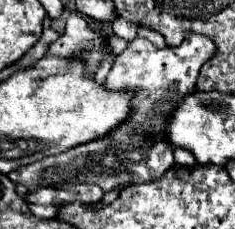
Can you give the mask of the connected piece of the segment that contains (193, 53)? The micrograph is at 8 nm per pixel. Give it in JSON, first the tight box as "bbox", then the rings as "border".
{"bbox":[17,33,215,193],"border":[[[191,33],[179,47],[157,49],[147,39],[133,39],[129,47],[115,57],[113,67],[105,79],[107,91],[133,91],[131,115],[119,123],[107,137],[93,139],[79,147],[67,149],[53,157],[43,157],[37,163],[17,170],[17,181],[25,185],[55,185],[55,183],[95,183],[105,193],[115,187],[133,183],[151,183],[159,179],[167,169],[175,165],[173,147],[165,135],[171,115],[177,111],[179,103],[195,91],[195,81],[203,63],[213,55],[215,45],[203,35]]]}

